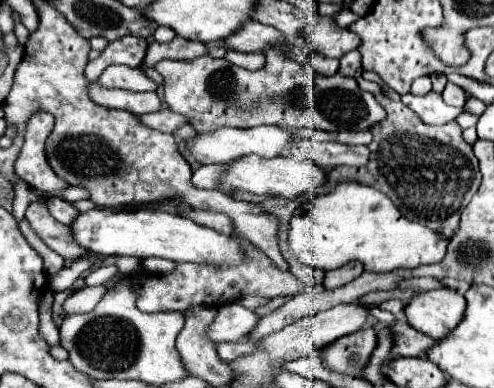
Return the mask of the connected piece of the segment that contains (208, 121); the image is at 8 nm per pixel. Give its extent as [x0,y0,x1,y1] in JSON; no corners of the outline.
[154,46,386,132]

